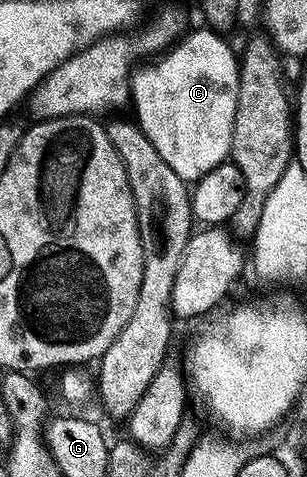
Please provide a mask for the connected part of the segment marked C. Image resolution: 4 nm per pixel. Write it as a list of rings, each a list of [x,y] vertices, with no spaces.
[[[200,27],[192,33],[186,32],[184,36],[178,40],[177,44],[166,49],[156,59],[150,60],[148,63],[141,63],[132,70],[129,78],[129,91],[131,94],[132,108],[137,108],[135,120],[141,126],[141,130],[147,135],[147,139],[151,139],[151,143],[155,147],[155,151],[159,151],[159,155],[163,155],[163,159],[171,167],[171,171],[175,171],[175,175],[182,177],[186,183],[196,183],[201,180],[203,175],[210,173],[216,165],[222,164],[230,156],[233,147],[233,128],[235,127],[235,111],[237,110],[237,100],[239,99],[239,87],[241,86],[241,70],[239,68],[239,57],[231,46],[225,42],[226,38],[218,33],[214,33],[208,27]]]

